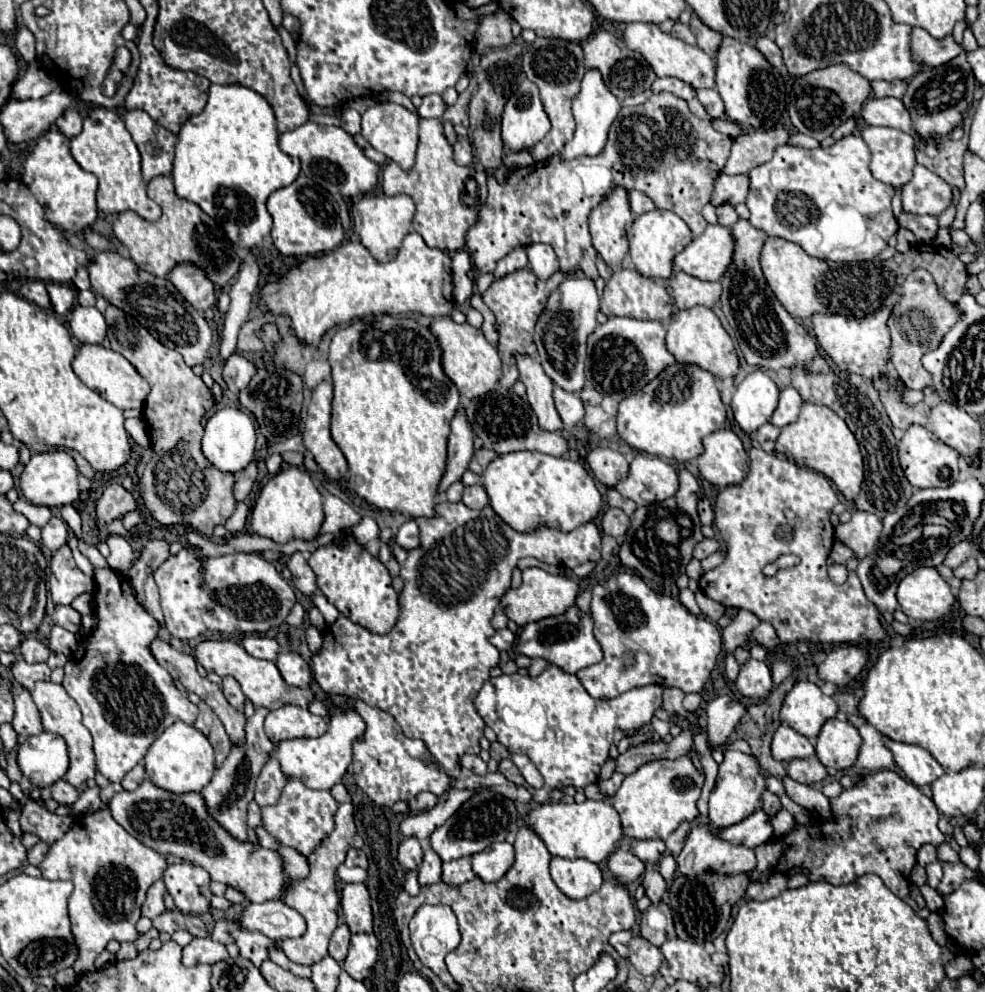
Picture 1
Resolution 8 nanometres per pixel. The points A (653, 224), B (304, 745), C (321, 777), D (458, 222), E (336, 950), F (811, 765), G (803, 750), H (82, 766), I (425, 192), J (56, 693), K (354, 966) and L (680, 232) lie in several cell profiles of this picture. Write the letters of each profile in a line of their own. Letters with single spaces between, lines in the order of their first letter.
A L
B C
D I
E
F
G
H J
K

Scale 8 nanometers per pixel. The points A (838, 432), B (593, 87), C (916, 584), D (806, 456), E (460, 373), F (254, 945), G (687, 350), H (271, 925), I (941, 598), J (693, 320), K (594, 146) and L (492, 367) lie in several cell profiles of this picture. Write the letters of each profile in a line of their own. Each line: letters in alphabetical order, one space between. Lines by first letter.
A D
B K
C I
E L
F
G J
H

